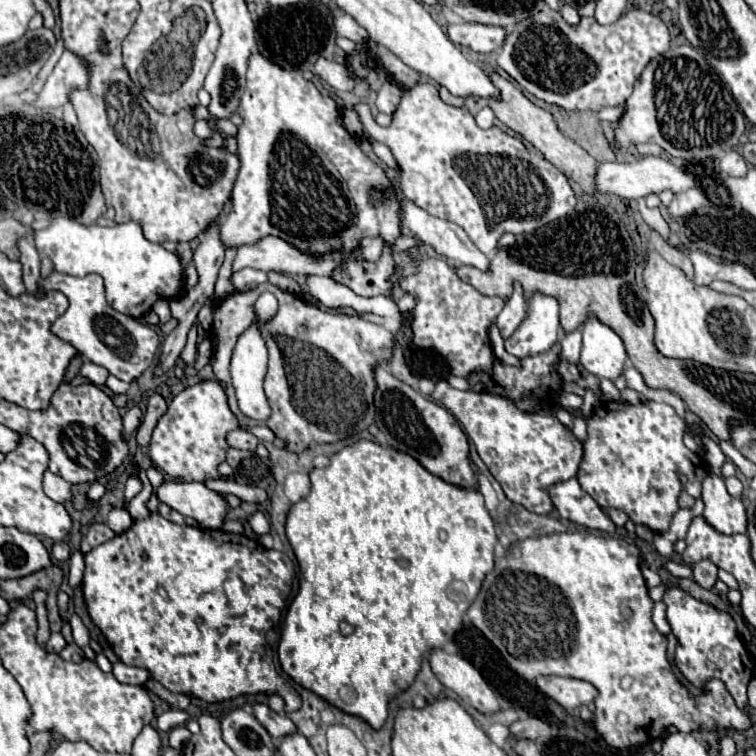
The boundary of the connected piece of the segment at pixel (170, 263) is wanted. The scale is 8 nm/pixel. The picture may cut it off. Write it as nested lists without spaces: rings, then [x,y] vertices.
[[[55,218],[47,228],[35,232],[35,246],[41,254],[49,256],[57,272],[69,276],[85,276],[95,272],[103,276],[107,302],[133,318],[141,318],[151,306],[163,298],[179,296],[183,290],[183,268],[173,252],[161,248],[161,244],[149,242],[137,222],[113,224],[113,226],[83,226],[69,218]]]

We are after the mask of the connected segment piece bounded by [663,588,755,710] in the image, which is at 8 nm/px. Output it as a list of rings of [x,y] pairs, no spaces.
[[[667,588],[663,600],[667,604],[667,622],[671,624],[671,630],[679,640],[675,664],[681,674],[699,690],[705,690],[705,684],[709,680],[719,678],[733,696],[737,708],[745,710],[747,684],[755,672],[755,666],[737,634],[735,620],[727,612],[721,612],[701,600],[695,600],[681,588]]]

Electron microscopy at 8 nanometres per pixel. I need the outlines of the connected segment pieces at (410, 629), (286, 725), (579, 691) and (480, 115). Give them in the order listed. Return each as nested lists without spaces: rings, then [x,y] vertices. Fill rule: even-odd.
[[[359,440],[357,444],[339,450],[337,454],[331,456],[327,468],[321,470],[315,468],[311,470],[309,476],[311,476],[311,492],[303,500],[295,502],[287,514],[287,538],[293,546],[303,576],[299,578],[299,592],[293,598],[285,616],[285,626],[279,642],[279,662],[283,670],[303,688],[313,690],[333,706],[367,720],[375,730],[379,730],[387,720],[389,698],[393,698],[397,692],[401,692],[413,682],[423,656],[431,648],[441,648],[461,628],[463,614],[479,594],[483,578],[493,570],[493,548],[497,544],[495,522],[489,510],[485,508],[483,494],[479,490],[453,486],[443,478],[429,474],[429,470],[425,470],[421,462],[411,454],[399,452],[391,446],[383,448],[381,444],[375,444],[371,440]],[[343,626],[349,626],[351,632],[345,634]]]
[[[253,704],[253,716],[265,726],[265,730],[277,740],[281,734],[291,734],[295,730],[295,724],[289,718],[281,718],[277,712],[273,712],[267,704]]]
[[[539,676],[537,686],[555,702],[559,702],[565,710],[573,710],[583,704],[589,704],[597,696],[597,688],[593,684],[585,680],[575,680],[575,678]]]
[[[485,106],[485,108],[481,108],[481,110],[477,112],[475,120],[477,120],[477,124],[479,124],[481,128],[491,128],[493,122],[495,122],[495,114],[493,114],[493,110],[491,110],[489,106]]]

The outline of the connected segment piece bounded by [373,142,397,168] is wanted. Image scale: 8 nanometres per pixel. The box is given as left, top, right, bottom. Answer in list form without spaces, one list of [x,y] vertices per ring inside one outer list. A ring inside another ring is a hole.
[[[373,142],[373,152],[379,156],[381,162],[385,162],[389,168],[397,168],[397,162],[391,154],[391,150],[385,146],[385,144],[379,144],[379,142]]]

